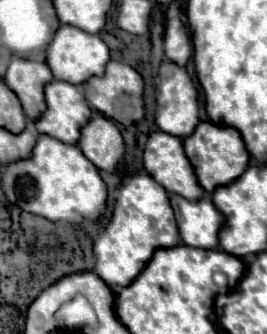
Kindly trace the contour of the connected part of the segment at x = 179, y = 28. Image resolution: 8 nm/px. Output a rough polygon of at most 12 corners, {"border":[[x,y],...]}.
{"border":[[179,18],[167,22],[165,56],[179,66],[191,56],[191,40]]}

